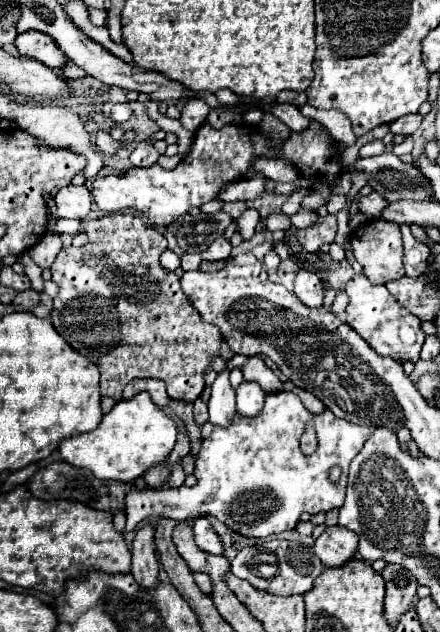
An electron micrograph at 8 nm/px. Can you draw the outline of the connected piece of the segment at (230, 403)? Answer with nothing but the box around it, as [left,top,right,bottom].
[209,354,247,426]

